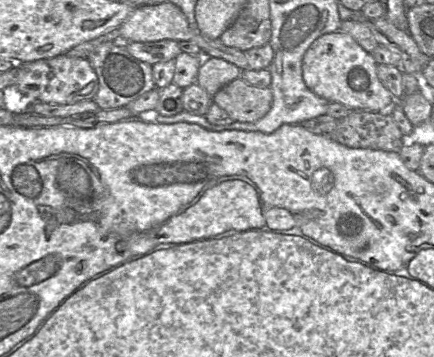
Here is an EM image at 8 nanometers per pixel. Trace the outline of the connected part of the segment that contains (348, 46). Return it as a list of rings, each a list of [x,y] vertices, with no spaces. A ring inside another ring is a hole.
[[[341,31],[327,33],[317,38],[303,57],[302,76],[306,86],[317,96],[328,102],[341,103],[351,110],[380,112],[394,106],[396,100],[377,76],[377,62],[350,35]]]

